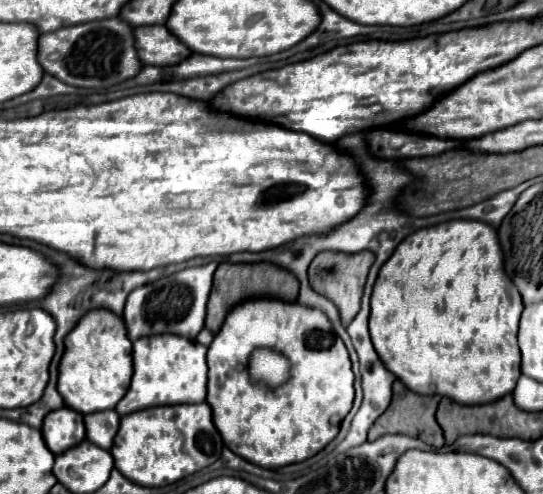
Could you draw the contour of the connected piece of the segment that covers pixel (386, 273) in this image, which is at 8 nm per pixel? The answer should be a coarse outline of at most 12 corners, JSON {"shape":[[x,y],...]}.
{"shape":[[495,228],[409,234],[369,332],[417,394],[485,404],[521,376],[523,300]]}

